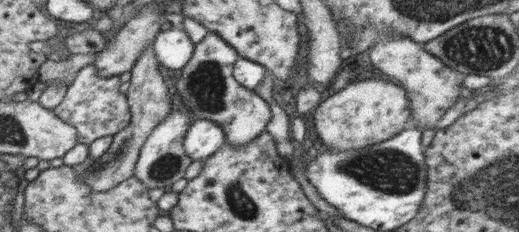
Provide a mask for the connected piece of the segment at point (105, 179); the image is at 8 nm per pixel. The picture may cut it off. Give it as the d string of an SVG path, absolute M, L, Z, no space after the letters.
M154 43L147 45L131 69L130 88L127 93L131 122L128 127L113 136L110 147L101 157L88 156L83 163L72 166L79 181L89 185L94 191L108 191L125 179L134 176L142 145L158 123L171 112L166 77L166 71L160 67L157 60Z

